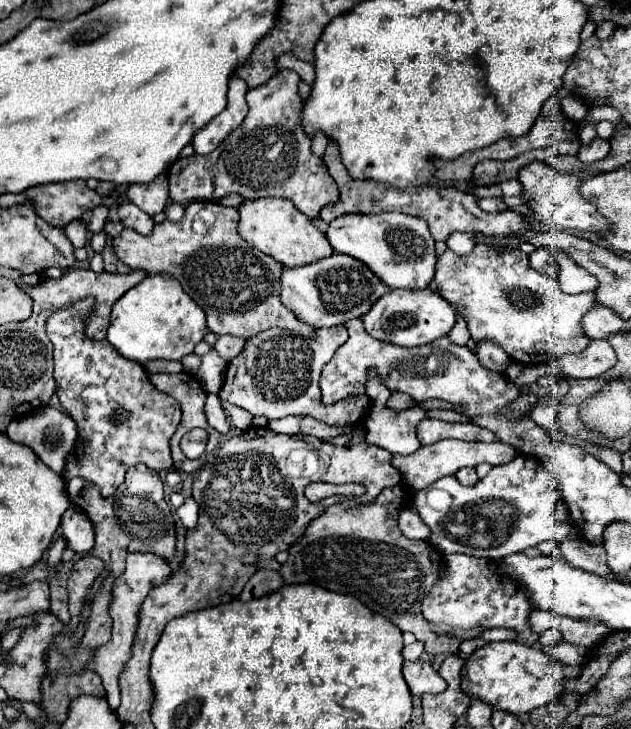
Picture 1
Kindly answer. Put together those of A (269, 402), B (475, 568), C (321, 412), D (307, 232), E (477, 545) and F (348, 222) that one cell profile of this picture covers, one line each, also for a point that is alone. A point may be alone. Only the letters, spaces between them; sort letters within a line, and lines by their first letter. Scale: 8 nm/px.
A C
B
D
E
F

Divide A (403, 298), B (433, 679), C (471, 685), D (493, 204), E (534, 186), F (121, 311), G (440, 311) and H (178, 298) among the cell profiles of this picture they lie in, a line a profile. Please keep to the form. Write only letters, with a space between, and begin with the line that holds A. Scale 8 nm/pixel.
A G
B
C
D
E
F H

